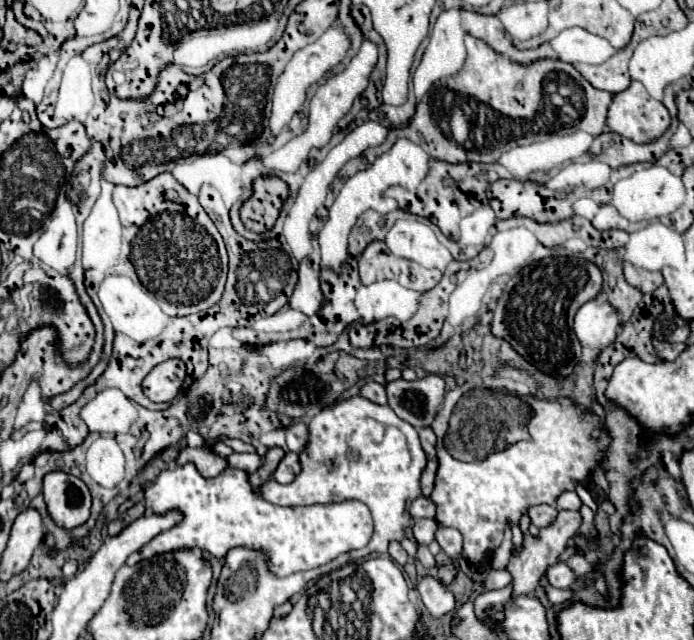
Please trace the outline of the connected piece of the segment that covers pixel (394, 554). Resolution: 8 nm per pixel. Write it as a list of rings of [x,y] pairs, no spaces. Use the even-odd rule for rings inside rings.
[[[392,541],[392,543],[390,543],[388,555],[390,555],[398,565],[404,565],[404,563],[406,563],[406,557],[408,557],[408,555],[406,555],[406,551],[402,549],[402,545],[400,545],[398,541]]]

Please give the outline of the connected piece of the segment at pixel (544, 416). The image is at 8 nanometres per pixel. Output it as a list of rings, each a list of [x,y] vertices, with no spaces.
[[[458,385],[448,391],[431,425],[437,437],[436,453],[440,467],[430,497],[438,507],[436,521],[442,527],[458,529],[464,537],[466,559],[474,565],[482,565],[484,557],[500,547],[504,529],[508,529],[510,523],[518,523],[520,517],[528,513],[528,507],[542,503],[554,505],[560,493],[574,491],[576,485],[584,485],[592,493],[592,473],[596,467],[604,465],[612,437],[604,425],[604,417],[590,409],[576,403],[564,407],[558,401],[532,397],[532,409],[536,409],[536,417],[532,417],[528,425],[532,441],[518,441],[504,449],[504,453],[492,453],[492,457],[486,457],[484,461],[464,463],[448,457],[443,437],[456,401],[467,390],[466,385]]]

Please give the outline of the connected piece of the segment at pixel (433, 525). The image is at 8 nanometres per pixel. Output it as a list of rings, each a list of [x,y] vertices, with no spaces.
[[[416,519],[414,521],[414,537],[420,545],[428,545],[430,541],[434,541],[434,533],[438,529],[438,523],[434,519]]]

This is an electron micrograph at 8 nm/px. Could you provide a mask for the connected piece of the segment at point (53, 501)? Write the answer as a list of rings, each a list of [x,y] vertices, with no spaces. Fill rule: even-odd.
[[[52,471],[44,477],[44,501],[50,519],[62,529],[76,529],[90,517],[90,491],[74,475]]]

